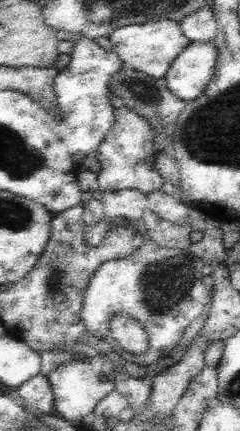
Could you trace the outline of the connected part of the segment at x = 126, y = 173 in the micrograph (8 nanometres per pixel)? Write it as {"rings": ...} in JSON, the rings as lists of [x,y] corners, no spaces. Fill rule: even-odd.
{"rings":[[[110,94],[110,102],[115,110],[114,124],[96,151],[100,163],[98,189],[103,192],[115,192],[135,188],[145,194],[161,189],[164,180],[155,168],[155,129],[147,118],[125,107],[117,94]]]}

